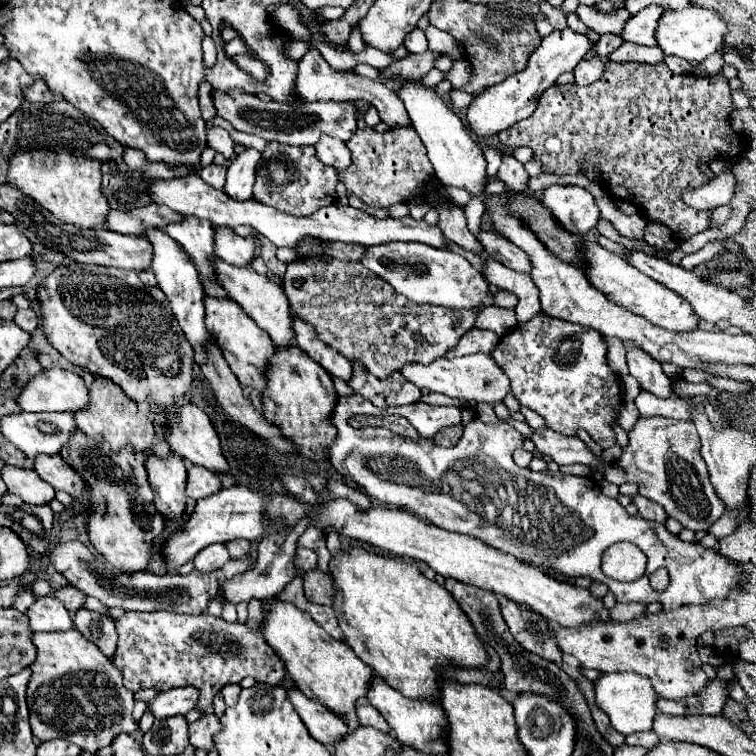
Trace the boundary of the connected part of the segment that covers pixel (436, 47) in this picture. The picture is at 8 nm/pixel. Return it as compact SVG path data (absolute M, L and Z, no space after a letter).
M429 26L429 28L425 30L425 36L427 36L427 42L429 42L429 50L431 50L431 52L451 56L453 60L465 58L461 44L457 44L457 40L453 40L453 36L449 36L449 34L433 28L433 26Z

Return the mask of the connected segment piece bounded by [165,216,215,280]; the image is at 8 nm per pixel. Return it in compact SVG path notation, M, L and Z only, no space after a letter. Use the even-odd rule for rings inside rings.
M183 216L181 222L169 224L165 232L195 260L197 270L215 280L213 266L209 264L209 256L213 254L213 226L207 220L197 220L197 216Z

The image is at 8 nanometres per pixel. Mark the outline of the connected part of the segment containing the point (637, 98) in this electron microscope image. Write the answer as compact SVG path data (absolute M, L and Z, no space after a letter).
M607 62L601 80L589 86L547 88L545 94L539 96L535 112L529 118L517 122L515 126L501 131L499 140L507 148L529 146L533 150L533 158L543 164L541 168L547 174L581 174L581 164L595 166L609 194L623 202L635 204L645 220L667 226L673 236L683 242L693 234L707 230L711 220L711 210L693 210L681 198L685 190L693 190L709 182L709 178L699 170L699 162L739 156L739 142L731 146L731 140L735 140L737 135L746 146L744 136L733 132L729 124L731 112L731 88L721 72L715 76L699 78L695 74L673 74L665 62Z

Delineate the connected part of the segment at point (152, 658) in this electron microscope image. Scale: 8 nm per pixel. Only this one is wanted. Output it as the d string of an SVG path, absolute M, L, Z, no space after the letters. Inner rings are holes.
M125 612L119 620L115 620L115 628L119 634L119 642L113 656L113 666L121 670L123 684L131 692L137 692L141 688L151 688L155 692L161 692L177 686L193 686L199 690L197 710L205 710L211 706L213 696L225 684L237 684L245 676L253 676L257 682L275 686L285 678L285 664L267 646L267 642L261 636L261 630L253 632L241 622L227 624L223 618L215 618L209 614L185 616L173 612Z

